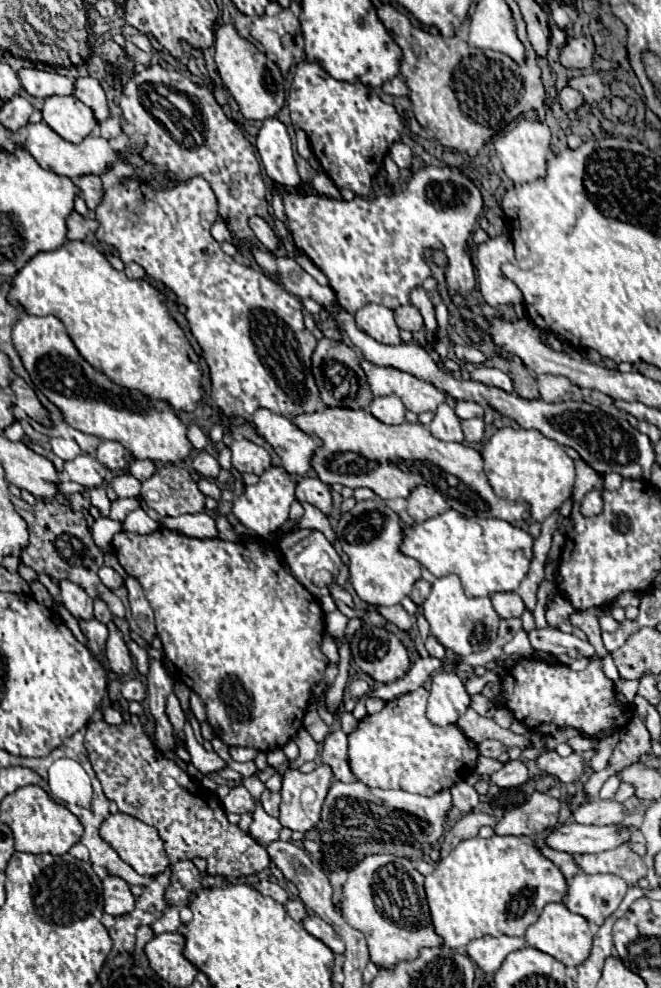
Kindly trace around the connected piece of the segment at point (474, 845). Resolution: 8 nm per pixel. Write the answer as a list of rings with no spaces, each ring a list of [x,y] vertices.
[[[494,834],[490,838],[476,836],[460,842],[446,858],[438,862],[436,870],[426,876],[424,888],[436,934],[442,936],[446,946],[458,948],[482,936],[524,936],[526,928],[538,920],[538,914],[548,902],[562,902],[568,884],[558,866],[542,856],[532,842],[522,840],[520,836]]]

